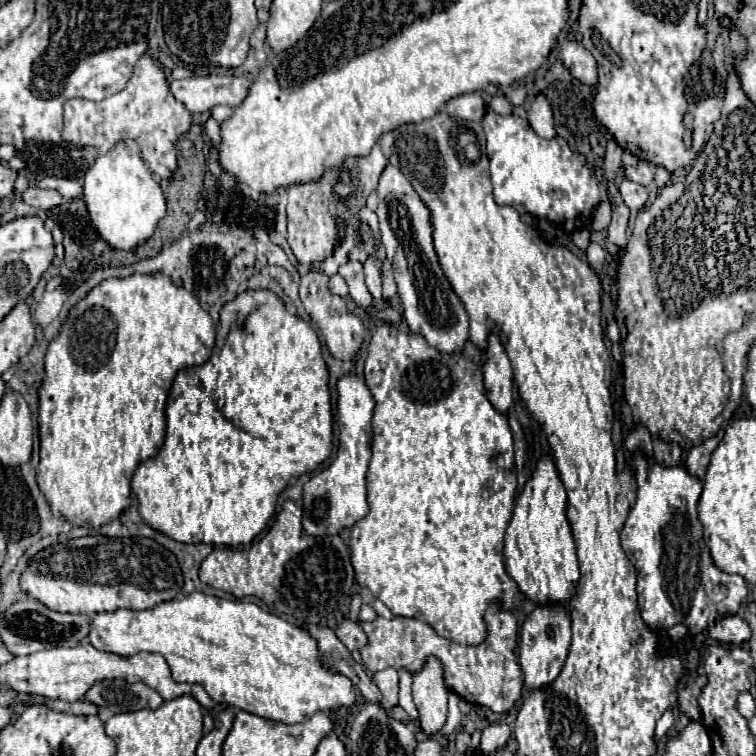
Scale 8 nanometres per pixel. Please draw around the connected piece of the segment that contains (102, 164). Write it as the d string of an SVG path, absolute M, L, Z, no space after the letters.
M123 140L107 154L97 156L95 164L85 174L83 198L101 238L119 250L131 250L149 240L157 222L165 216L165 194L147 164L143 164L135 140Z

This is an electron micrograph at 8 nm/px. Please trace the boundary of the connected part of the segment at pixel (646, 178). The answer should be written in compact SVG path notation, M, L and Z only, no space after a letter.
M641 160L637 166L625 168L625 176L627 176L629 180L641 184L641 186L649 186L649 184L653 182L653 178L655 178L655 170L657 170L655 164Z

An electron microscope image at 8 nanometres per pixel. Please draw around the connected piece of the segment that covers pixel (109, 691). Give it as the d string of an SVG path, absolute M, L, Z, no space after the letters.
M121 678L93 684L87 690L85 700L103 710L109 710L111 714L133 712L141 708L157 708L163 702L163 698L147 684L143 682L129 684L127 680Z

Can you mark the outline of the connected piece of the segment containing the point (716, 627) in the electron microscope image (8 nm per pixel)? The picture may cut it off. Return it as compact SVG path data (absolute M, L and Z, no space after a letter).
M725 616L723 620L715 622L709 628L709 636L717 642L741 644L741 642L749 640L751 630L749 630L749 624L741 616Z

